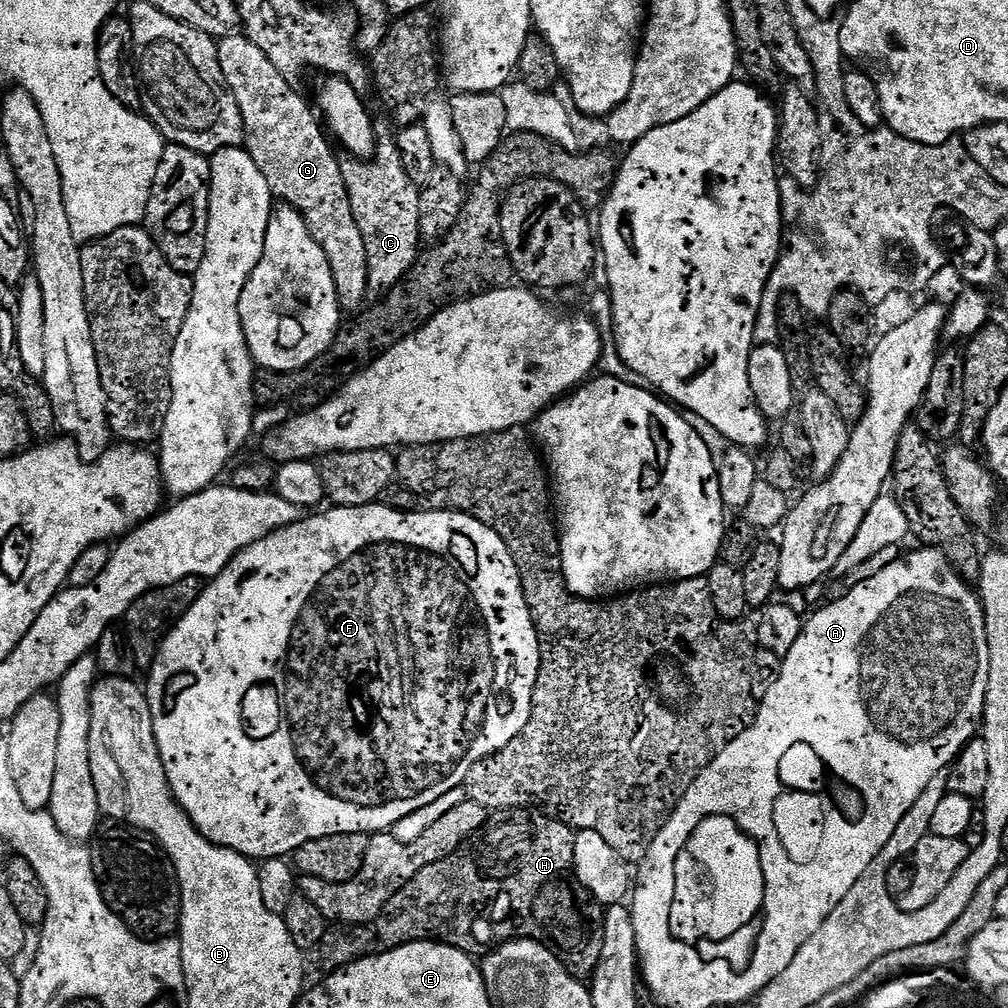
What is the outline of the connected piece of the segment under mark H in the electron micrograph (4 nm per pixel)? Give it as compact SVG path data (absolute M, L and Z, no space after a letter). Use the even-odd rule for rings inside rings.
M532 806L506 808L489 815L488 821L464 845L458 850L454 850L454 854L450 854L446 858L442 858L438 862L418 870L418 874L414 874L414 878L410 878L410 882L406 882L406 886L402 886L402 890L398 890L398 894L394 894L394 898L390 898L390 902L386 902L382 914L374 922L374 929L379 943L385 949L389 949L413 944L419 940L435 940L437 944L449 944L455 948L461 948L466 953L477 954L476 952L481 951L480 953L483 953L493 946L507 944L510 940L538 940L541 944L548 945L556 953L556 957L564 963L564 967L576 979L587 981L592 973L595 972L598 962L602 958L605 909L588 893L586 886L582 886L582 882L578 882L576 867L574 866L575 841L576 832L569 828L567 824L557 820L555 816L549 816L547 812L537 810Z

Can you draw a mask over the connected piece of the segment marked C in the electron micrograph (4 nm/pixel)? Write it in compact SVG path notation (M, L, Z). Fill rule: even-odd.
M380 122L375 125L375 130L379 139L374 162L344 158L340 160L340 169L346 182L350 206L354 210L354 222L358 222L362 242L366 242L368 291L387 294L411 270L422 248L418 226L420 188L410 182L395 139L391 135L384 136L388 132L387 126Z

